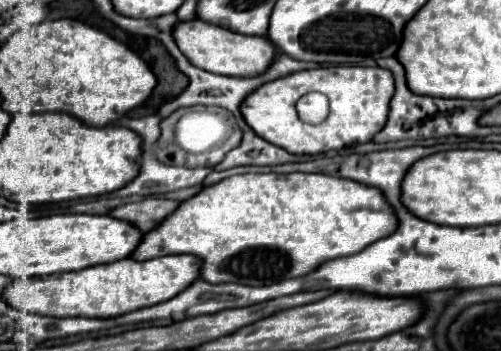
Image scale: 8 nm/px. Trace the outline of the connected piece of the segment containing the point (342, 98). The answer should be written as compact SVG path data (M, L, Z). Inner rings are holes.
M328 66L328 68L316 68L316 70L300 70L294 74L288 74L286 78L278 78L274 82L266 82L260 88L256 88L252 94L244 98L240 104L240 112L246 120L246 124L266 141L282 146L284 150L290 150L292 154L318 154L318 152L328 152L328 150L340 150L352 144L364 144L374 138L376 132L382 130L388 118L388 104L394 94L394 78L390 70L384 68L362 68L362 66ZM308 92L322 92L328 102L330 102L330 114L324 122L316 124L306 124L300 120L296 102L308 94Z

